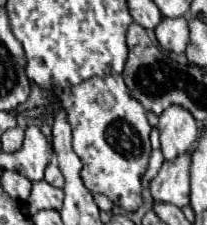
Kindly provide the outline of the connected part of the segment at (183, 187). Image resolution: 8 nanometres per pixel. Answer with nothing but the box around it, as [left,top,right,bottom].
[149,153,189,205]

